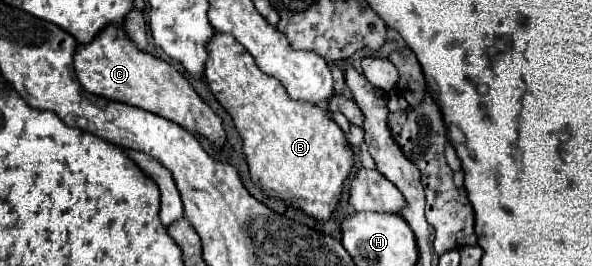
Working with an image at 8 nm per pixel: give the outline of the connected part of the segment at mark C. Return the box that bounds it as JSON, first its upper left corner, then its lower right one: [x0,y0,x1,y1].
[75,24,225,148]

